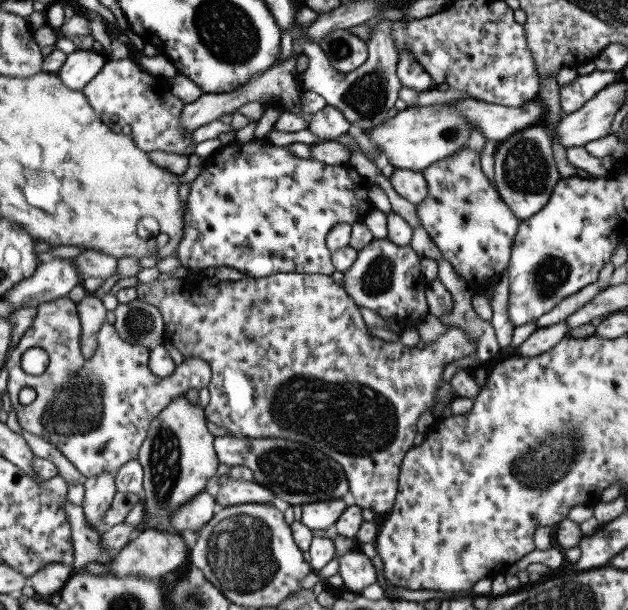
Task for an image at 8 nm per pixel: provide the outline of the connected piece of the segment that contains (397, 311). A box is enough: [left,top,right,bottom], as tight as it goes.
[341,238,429,324]

